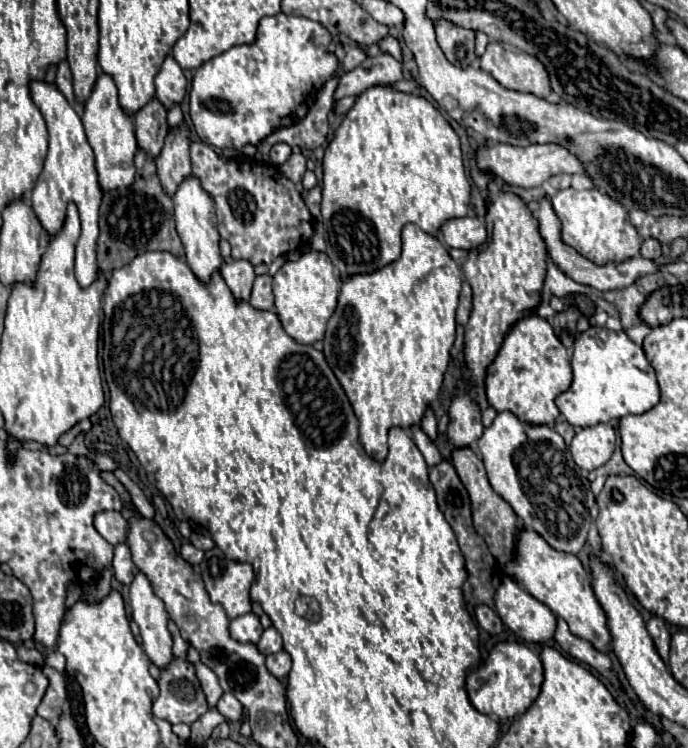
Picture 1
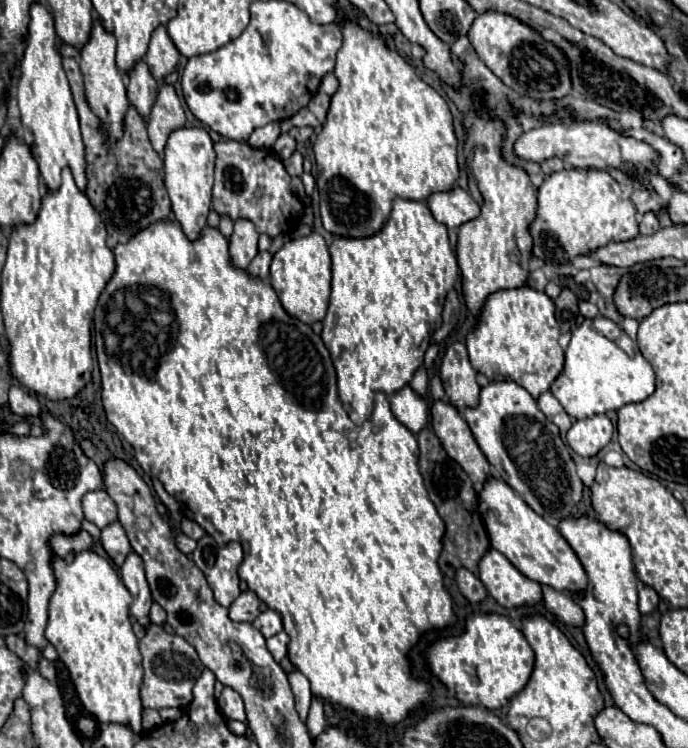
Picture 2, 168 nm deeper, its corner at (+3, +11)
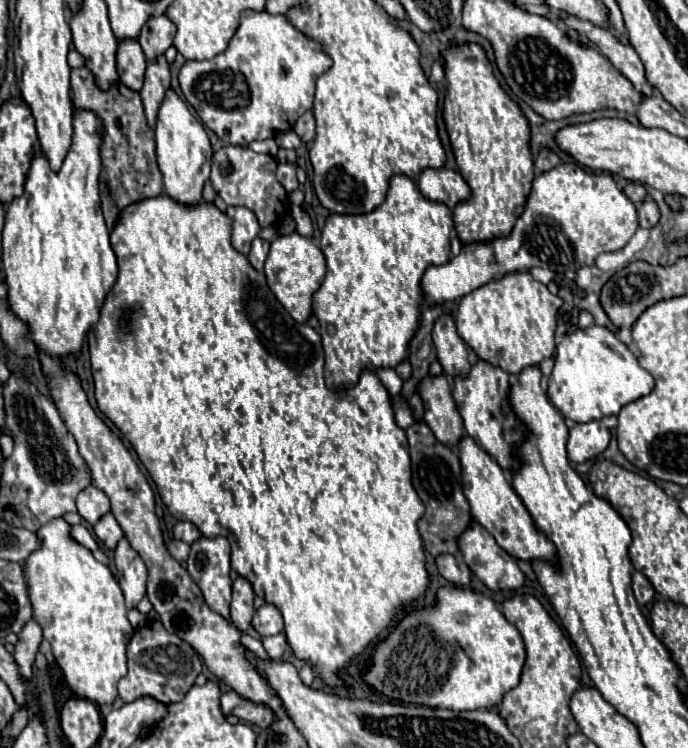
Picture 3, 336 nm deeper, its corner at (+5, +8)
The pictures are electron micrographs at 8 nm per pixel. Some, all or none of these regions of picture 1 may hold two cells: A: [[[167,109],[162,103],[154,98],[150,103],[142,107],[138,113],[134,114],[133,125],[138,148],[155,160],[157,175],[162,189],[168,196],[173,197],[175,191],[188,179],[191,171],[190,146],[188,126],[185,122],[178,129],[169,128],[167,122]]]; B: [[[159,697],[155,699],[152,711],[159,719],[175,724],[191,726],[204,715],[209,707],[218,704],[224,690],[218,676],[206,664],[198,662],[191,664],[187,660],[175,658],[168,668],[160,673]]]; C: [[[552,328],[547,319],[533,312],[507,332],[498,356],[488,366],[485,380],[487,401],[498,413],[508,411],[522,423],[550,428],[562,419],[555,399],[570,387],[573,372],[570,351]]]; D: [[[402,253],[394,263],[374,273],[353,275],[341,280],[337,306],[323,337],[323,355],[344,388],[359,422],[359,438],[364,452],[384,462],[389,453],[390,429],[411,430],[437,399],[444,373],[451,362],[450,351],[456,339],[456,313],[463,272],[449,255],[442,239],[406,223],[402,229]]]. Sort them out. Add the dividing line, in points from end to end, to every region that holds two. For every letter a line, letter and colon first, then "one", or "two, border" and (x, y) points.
A: two, border (169, 128), (166, 132), (162, 148), (154, 159)
B: two, border (193, 664), (194, 674), (210, 706)
C: one
D: one

